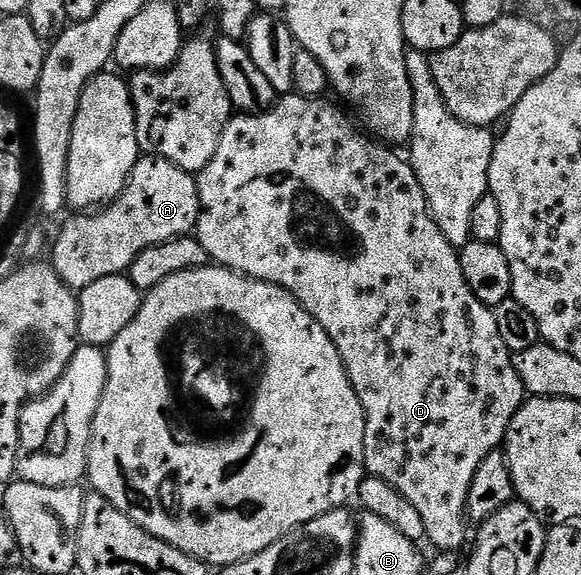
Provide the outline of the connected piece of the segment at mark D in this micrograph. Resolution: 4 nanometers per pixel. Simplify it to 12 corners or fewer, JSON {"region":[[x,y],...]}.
{"region":[[335,105],[237,114],[214,265],[290,292],[366,473],[465,544],[527,393],[412,163]]}

